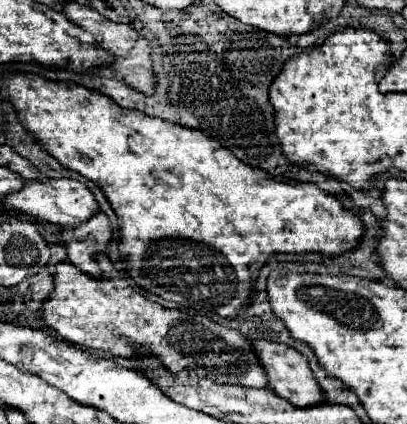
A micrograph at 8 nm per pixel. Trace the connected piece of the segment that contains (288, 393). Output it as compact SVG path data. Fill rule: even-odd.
M255 339L253 341L253 351L257 351L257 359L261 359L261 367L267 375L269 389L273 389L277 395L281 395L283 399L287 399L295 407L309 407L309 405L317 405L317 403L323 401L321 387L313 379L313 373L307 365L307 359L301 353L297 353L293 347L273 343L273 341Z

